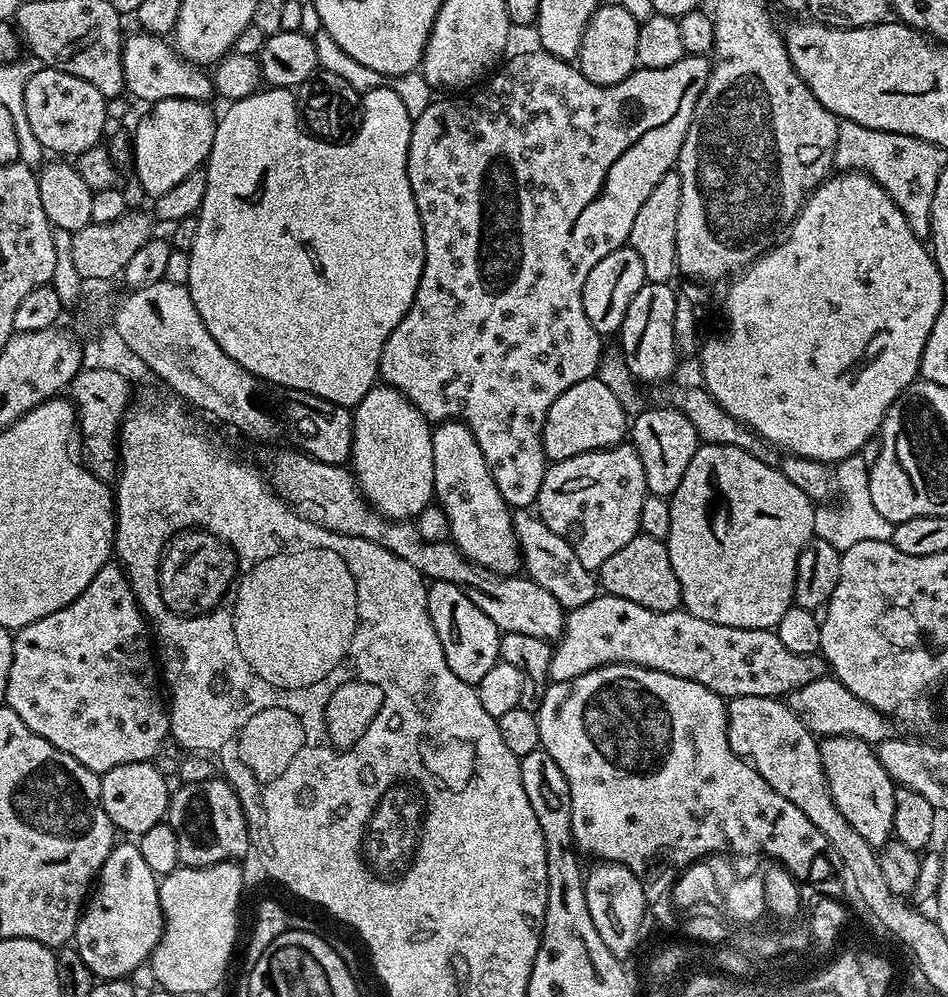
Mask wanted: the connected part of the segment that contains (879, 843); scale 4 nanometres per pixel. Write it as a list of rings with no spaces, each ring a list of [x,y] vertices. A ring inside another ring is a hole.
[[[825,736],[819,741],[822,770],[834,798],[834,806],[842,810],[842,818],[870,842],[874,849],[881,849],[894,833],[894,798],[897,785],[876,757],[873,745],[853,736]]]

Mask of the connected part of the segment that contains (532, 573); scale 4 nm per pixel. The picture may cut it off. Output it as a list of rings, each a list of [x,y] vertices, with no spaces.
[[[513,511],[512,525],[516,540],[520,544],[522,568],[529,580],[538,582],[542,590],[550,590],[550,594],[554,594],[554,598],[558,598],[558,602],[566,610],[586,606],[586,602],[590,602],[597,596],[598,580],[593,569],[582,566],[570,542],[554,534],[554,530],[550,530],[550,526],[546,526],[546,522],[542,522],[535,511]]]

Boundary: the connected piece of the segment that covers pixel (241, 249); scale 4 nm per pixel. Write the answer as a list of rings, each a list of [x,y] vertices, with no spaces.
[[[264,86],[246,98],[231,101],[224,117],[221,115],[217,119],[214,142],[206,161],[206,194],[196,216],[198,234],[194,238],[194,246],[187,253],[190,262],[188,293],[190,298],[194,298],[194,306],[198,314],[202,314],[202,322],[206,322],[206,330],[210,330],[214,342],[218,342],[218,346],[222,346],[222,350],[226,350],[226,354],[230,354],[230,358],[234,358],[234,362],[238,362],[238,366],[245,368],[257,381],[264,383],[265,380],[292,392],[308,392],[352,410],[377,383],[386,338],[390,338],[394,326],[398,326],[410,310],[424,269],[422,218],[408,177],[413,120],[391,86],[370,89],[363,93],[362,111],[354,135],[343,142],[333,142],[306,130],[296,95],[290,88]]]

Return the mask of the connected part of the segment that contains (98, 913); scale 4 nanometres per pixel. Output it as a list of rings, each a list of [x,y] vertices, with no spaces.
[[[117,843],[100,867],[100,875],[94,881],[76,924],[74,947],[77,954],[90,966],[97,981],[123,980],[131,977],[136,968],[149,963],[163,933],[158,878],[150,866],[146,866],[135,843]]]

